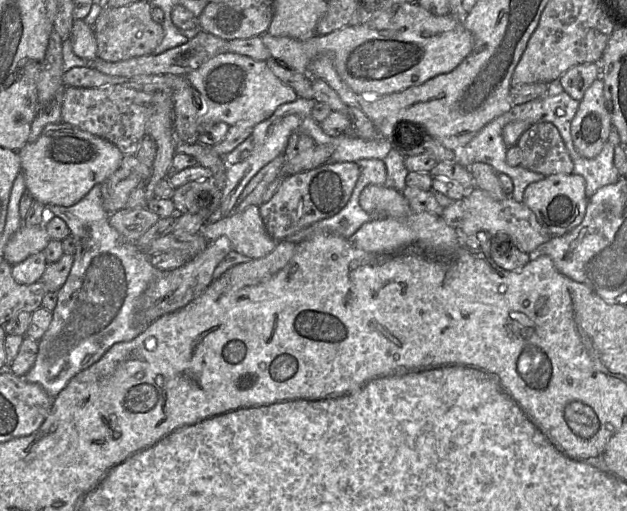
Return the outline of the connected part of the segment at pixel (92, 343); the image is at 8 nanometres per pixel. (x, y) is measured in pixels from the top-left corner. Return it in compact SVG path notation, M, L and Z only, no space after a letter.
M96 184L79 202L73 206L44 205L48 216L61 218L68 226L75 241L74 262L64 285L57 291L57 304L53 319L43 337L33 367L25 378L40 384L51 396L56 397L66 388L71 379L97 362L114 344L130 341L148 327L138 327L135 320L136 300L148 285L159 278L163 271L150 263L150 256L141 251L134 242L122 238L109 223L110 214L102 203L101 184Z

